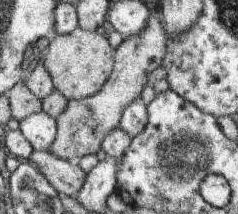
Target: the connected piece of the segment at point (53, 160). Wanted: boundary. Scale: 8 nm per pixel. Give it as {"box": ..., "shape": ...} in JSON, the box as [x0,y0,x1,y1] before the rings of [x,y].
{"box":[30,150,86,197],"shape":[[[34,150],[30,162],[39,168],[39,172],[60,196],[74,197],[85,182],[86,173],[79,165],[72,165],[62,158],[57,158],[50,151]]]}

